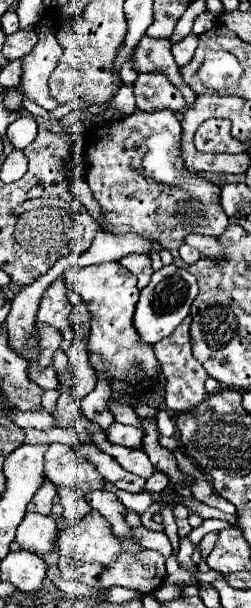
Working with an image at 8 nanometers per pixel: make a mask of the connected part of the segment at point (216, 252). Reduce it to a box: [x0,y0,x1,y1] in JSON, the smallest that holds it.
[186,235,226,261]

